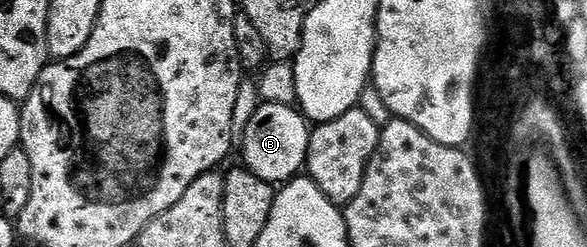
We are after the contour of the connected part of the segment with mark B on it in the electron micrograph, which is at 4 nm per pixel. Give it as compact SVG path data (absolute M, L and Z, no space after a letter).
M263 102L243 133L241 162L265 183L285 185L305 168L310 133L308 120L301 110L288 104Z

